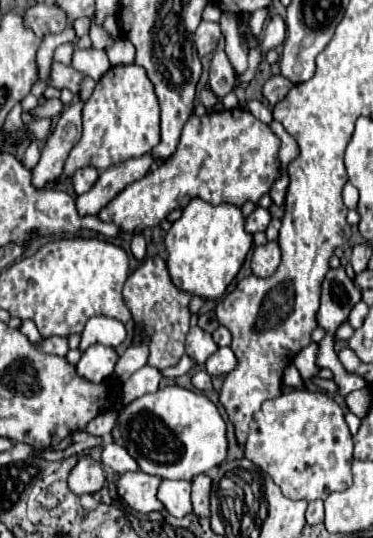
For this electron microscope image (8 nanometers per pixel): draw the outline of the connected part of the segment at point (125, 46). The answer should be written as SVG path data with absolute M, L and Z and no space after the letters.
M121 39L107 51L107 55L111 65L129 65L135 61L135 47L129 39Z

